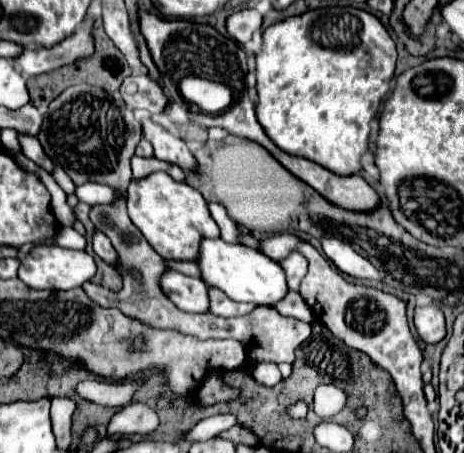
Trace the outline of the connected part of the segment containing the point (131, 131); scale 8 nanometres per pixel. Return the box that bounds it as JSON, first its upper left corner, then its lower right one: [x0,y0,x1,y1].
[39,85,141,191]

